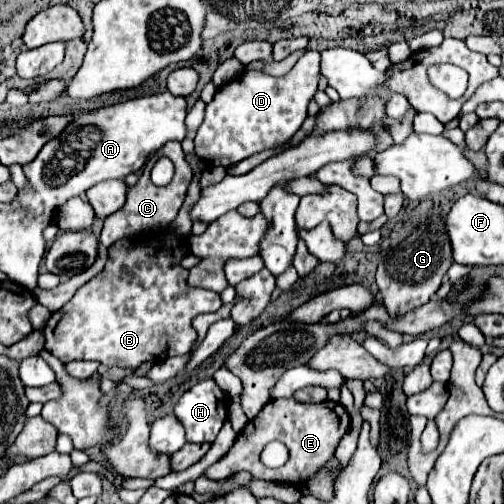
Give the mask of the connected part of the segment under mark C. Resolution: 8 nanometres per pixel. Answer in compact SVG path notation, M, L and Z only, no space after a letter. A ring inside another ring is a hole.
M171 141L167 145L163 145L163 149L159 149L159 153L151 155L147 159L147 165L143 167L141 171L141 177L137 181L137 185L129 187L127 189L127 201L125 205L109 215L105 219L105 227L101 231L101 245L103 247L109 247L113 241L117 239L123 239L123 237L133 237L133 235L145 235L145 233L155 233L155 231L161 231L163 227L167 227L175 217L177 217L177 211L185 199L185 193L189 189L189 183L193 179L193 173L191 173L191 167L189 163L185 161L185 153L181 149L181 143L179 141ZM159 157L169 157L175 165L175 175L173 175L173 181L167 185L167 187L155 187L151 181L149 181L149 173L151 173L151 167L155 165L155 161Z

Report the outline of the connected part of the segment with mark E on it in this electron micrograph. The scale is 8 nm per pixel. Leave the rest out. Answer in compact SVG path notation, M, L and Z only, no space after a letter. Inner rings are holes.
M273 399L259 411L255 419L251 419L245 425L245 429L239 433L235 445L227 451L227 455L223 455L215 465L205 469L205 477L221 481L235 475L237 471L249 471L255 479L287 483L293 485L295 489L301 489L321 469L327 467L347 429L349 429L349 413L341 403L323 401L309 405L309 403L299 403L295 399ZM271 441L281 441L289 449L289 459L279 469L269 469L259 459L263 447Z

